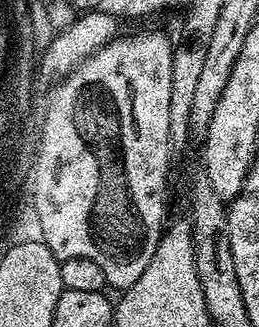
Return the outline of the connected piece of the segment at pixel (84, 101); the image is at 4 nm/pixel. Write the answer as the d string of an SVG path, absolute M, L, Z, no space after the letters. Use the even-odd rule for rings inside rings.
M145 30L142 34L125 34L122 33L116 38L112 38L103 48L96 50L91 57L80 62L70 74L65 75L56 83L57 86L53 90L53 95L49 98L49 107L45 110L45 119L41 122L41 143L37 146L37 160L33 162L33 171L31 174L31 208L35 213L35 222L41 225L40 241L44 242L45 247L56 256L58 262L63 263L71 260L72 257L87 257L88 260L93 260L99 264L103 270L103 276L106 283L110 287L114 286L117 292L125 290L131 284L135 284L135 280L139 280L139 276L143 276L143 268L147 268L147 264L151 264L151 256L155 256L155 248L159 244L162 233L167 225L167 217L165 218L165 189L169 186L169 162L171 163L171 155L169 153L169 129L171 128L171 64L173 63L173 48L174 43L169 42L169 38L165 34L160 34L157 30Z

